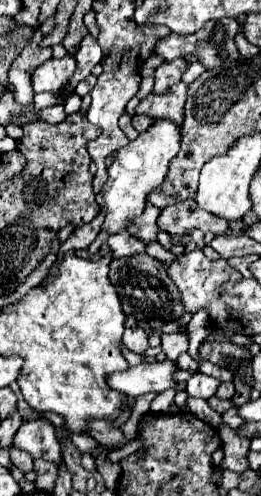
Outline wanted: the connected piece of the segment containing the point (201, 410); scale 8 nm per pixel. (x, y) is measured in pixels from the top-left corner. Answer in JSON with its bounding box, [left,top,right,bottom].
[187,398,223,428]

